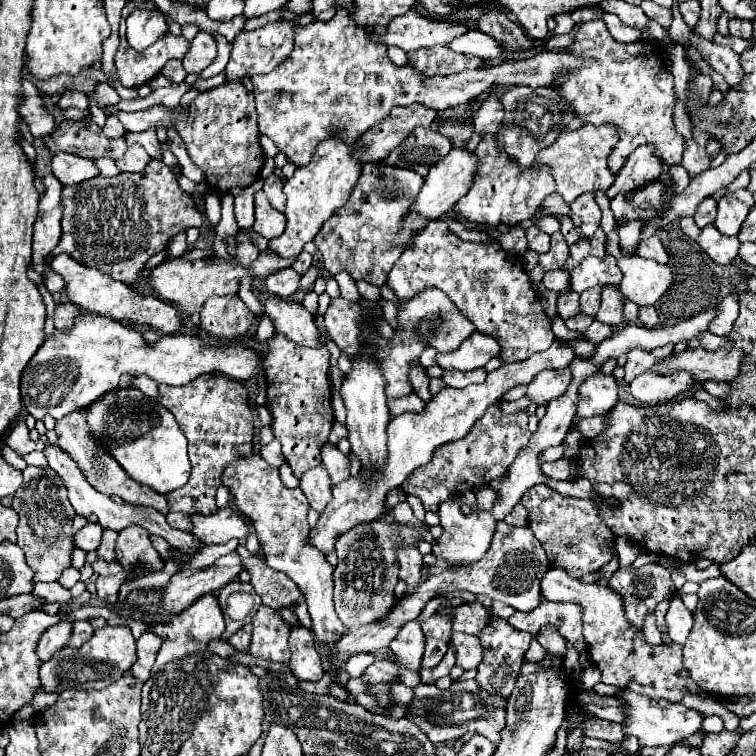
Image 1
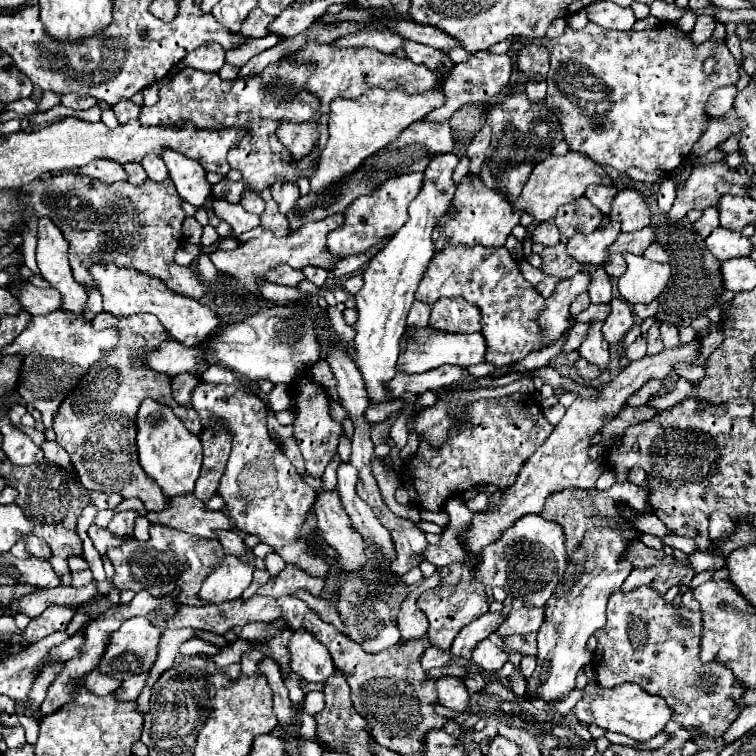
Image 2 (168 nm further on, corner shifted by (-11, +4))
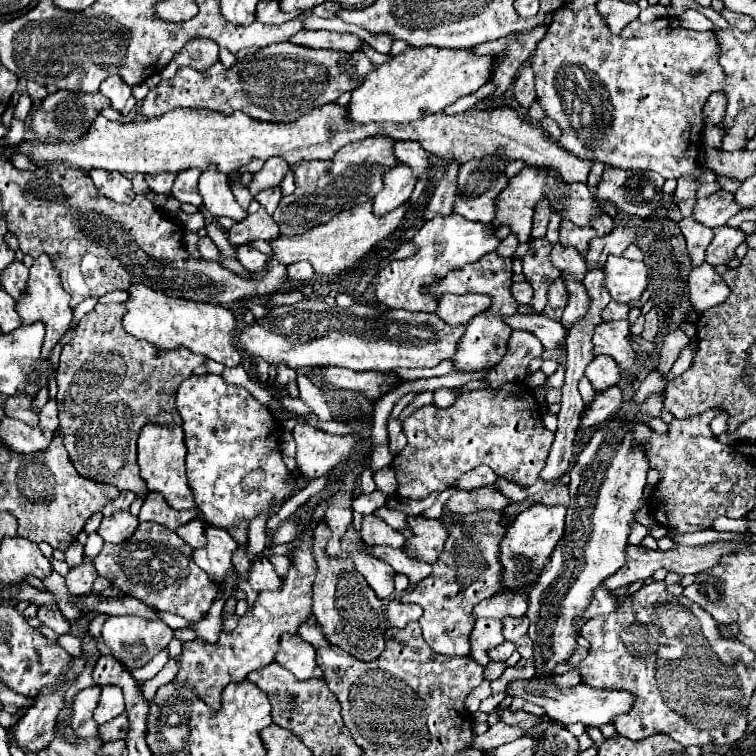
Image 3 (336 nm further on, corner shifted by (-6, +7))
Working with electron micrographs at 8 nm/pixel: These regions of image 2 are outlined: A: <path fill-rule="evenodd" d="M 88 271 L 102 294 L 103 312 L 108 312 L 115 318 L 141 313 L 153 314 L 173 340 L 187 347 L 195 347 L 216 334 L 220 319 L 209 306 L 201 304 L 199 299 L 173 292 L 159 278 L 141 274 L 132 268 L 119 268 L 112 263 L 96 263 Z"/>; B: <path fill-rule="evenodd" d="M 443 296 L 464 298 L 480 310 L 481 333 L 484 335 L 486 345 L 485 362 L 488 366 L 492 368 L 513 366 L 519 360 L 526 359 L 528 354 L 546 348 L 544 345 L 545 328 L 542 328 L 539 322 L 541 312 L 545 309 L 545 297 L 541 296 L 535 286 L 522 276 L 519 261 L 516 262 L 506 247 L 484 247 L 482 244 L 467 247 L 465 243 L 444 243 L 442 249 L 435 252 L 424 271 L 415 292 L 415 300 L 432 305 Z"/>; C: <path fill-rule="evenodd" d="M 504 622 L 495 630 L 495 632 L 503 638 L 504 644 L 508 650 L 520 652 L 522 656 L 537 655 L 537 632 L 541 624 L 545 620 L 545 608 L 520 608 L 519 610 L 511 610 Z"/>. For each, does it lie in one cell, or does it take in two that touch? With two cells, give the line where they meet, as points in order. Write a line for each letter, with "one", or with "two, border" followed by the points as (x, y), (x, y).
A: one
B: one
C: two, border (536, 633), (512, 633), (502, 637)

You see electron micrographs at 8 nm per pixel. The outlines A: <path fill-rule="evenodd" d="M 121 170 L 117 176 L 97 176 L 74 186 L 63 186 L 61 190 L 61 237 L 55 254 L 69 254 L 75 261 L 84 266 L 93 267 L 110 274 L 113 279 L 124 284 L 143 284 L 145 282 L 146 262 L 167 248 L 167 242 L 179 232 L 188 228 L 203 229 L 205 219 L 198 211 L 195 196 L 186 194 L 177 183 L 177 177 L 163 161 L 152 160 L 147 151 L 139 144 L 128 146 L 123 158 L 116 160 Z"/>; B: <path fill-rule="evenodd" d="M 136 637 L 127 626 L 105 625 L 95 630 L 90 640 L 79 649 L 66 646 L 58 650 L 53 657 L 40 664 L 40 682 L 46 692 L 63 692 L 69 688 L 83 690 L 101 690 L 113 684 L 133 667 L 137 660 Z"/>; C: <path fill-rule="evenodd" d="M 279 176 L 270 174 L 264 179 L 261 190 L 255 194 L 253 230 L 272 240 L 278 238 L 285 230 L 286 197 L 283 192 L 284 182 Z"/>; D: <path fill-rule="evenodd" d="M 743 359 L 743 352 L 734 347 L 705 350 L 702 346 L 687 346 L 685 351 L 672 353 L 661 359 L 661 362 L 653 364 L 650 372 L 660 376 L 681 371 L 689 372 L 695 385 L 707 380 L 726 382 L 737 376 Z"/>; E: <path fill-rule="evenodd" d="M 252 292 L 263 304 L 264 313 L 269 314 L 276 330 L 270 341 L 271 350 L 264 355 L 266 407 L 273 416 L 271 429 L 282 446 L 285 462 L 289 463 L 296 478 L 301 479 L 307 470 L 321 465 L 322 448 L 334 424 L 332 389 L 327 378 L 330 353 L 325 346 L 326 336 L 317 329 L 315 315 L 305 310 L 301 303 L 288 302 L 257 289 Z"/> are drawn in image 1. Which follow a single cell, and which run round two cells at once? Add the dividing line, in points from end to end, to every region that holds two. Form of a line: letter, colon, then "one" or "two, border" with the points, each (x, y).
A: two, border (151, 159), (143, 171), (121, 172)
B: one
C: two, border (262, 189), (268, 201), (283, 213)
D: one
E: two, border (320, 332), (319, 343), (314, 347), (294, 343), (280, 333), (276, 333)

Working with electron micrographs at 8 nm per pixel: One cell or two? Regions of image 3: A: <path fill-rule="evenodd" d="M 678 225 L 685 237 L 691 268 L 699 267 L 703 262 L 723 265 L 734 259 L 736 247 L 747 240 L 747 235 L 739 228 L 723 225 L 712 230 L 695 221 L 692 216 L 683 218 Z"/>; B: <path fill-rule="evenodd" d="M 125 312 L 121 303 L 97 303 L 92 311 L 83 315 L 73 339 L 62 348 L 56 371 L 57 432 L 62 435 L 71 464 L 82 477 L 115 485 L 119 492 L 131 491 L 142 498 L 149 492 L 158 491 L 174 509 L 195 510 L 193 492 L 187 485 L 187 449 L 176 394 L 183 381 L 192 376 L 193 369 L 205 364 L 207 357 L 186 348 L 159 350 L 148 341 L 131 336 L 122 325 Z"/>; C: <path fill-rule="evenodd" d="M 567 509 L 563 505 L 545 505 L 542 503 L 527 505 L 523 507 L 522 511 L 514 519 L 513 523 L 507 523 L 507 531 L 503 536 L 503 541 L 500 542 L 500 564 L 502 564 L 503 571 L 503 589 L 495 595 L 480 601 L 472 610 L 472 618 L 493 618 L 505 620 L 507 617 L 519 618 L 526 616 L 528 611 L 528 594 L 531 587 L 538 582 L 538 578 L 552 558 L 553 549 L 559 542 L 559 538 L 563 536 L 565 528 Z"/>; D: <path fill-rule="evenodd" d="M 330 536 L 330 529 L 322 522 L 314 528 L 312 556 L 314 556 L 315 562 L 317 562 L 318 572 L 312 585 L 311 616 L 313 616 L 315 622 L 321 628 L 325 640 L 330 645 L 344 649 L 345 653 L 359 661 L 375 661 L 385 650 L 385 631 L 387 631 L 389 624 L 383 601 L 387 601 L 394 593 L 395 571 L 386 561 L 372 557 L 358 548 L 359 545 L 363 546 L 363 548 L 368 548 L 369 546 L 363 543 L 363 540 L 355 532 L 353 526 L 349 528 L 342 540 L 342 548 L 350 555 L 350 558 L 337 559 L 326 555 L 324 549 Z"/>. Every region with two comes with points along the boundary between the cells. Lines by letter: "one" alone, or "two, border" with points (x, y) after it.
A: two, border (713, 230), (713, 236), (704, 251), (705, 261)
B: two, border (181, 426), (148, 422), (140, 430), (136, 438), (136, 463), (140, 477), (150, 491)
C: two, border (530, 587), (516, 588), (503, 588)
D: two, border (351, 558), (353, 567), (382, 601)

